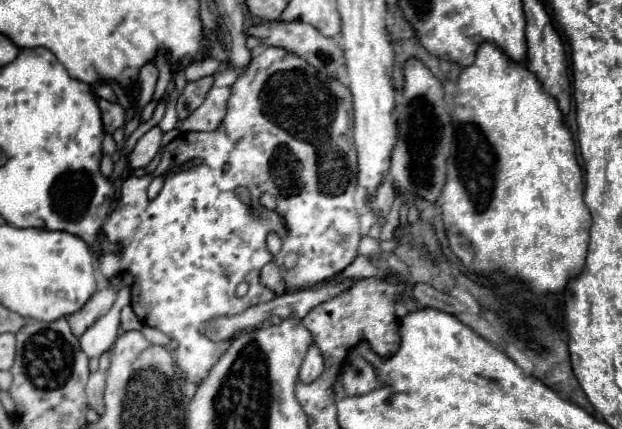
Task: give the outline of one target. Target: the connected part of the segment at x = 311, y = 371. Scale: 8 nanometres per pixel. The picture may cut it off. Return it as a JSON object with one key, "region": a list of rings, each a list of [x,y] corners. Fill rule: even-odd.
{"region":[[[312,345],[312,347],[308,349],[308,353],[306,353],[306,359],[304,359],[302,367],[300,367],[300,377],[298,377],[298,379],[300,379],[302,383],[312,383],[312,381],[316,381],[316,379],[320,377],[322,371],[324,371],[322,355],[320,355],[318,347]]]}

